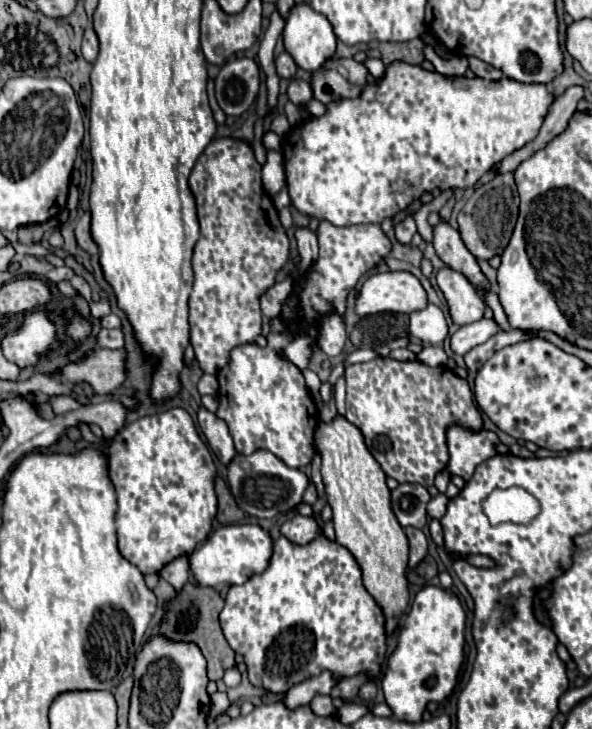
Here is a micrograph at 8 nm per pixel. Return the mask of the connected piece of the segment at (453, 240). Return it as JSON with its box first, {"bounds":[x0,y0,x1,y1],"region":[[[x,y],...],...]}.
{"bounds":[432,220,490,290],"region":[[[440,220],[434,226],[434,240],[432,240],[436,254],[442,258],[444,264],[456,268],[458,272],[462,272],[464,276],[468,276],[468,280],[478,288],[478,290],[486,290],[490,288],[486,276],[482,274],[480,266],[476,260],[472,260],[472,254],[464,248],[464,242],[460,240],[460,234],[456,228],[452,228],[448,222]]]}

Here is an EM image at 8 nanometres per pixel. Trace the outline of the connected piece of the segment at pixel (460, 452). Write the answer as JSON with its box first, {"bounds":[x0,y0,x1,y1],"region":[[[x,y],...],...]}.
{"bounds":[446,426,498,480],"region":[[[452,426],[448,428],[446,438],[448,438],[448,450],[450,450],[448,472],[458,474],[464,480],[470,480],[476,466],[496,454],[494,446],[498,444],[498,436],[490,430],[482,430],[474,434],[474,432],[468,432],[466,428]]]}

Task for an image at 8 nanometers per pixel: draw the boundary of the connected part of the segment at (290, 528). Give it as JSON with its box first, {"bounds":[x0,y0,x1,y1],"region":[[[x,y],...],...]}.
{"bounds":[282,514,322,546],"region":[[[296,514],[292,520],[284,522],[282,534],[284,534],[290,542],[304,546],[304,544],[310,544],[310,542],[312,542],[316,536],[320,536],[322,532],[320,532],[320,526],[318,526],[318,522],[316,522],[314,518],[306,518],[306,516]]]}

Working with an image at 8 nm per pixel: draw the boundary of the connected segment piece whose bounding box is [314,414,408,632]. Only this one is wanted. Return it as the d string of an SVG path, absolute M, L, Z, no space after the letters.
M338 414L330 422L320 422L314 438L322 458L322 480L326 486L326 500L332 508L336 542L348 548L356 558L366 590L384 610L386 632L392 632L408 606L408 538L392 512L386 474L370 454L360 428L344 416Z

